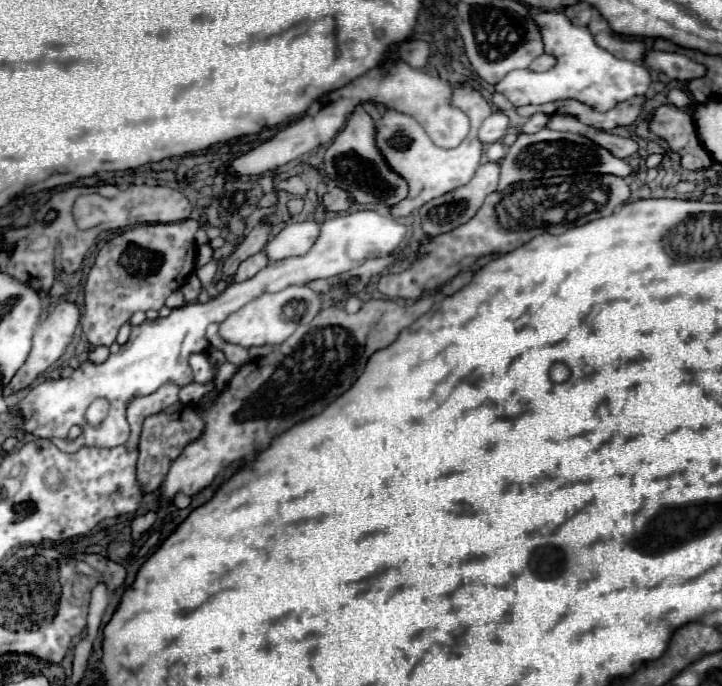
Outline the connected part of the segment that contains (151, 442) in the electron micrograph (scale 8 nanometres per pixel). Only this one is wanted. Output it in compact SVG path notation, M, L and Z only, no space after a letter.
M191 405L175 409L173 413L161 411L161 413L155 413L145 419L141 441L139 441L139 461L137 461L137 479L143 487L143 493L151 493L151 491L159 489L169 465L181 455L181 451L189 443L193 443L201 437L203 427L205 427L205 423L199 417L199 409L191 407Z

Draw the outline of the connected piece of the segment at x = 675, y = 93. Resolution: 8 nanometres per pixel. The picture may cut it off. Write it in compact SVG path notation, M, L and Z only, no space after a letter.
M675 87L675 89L669 91L669 101L671 101L675 107L685 109L685 107L691 105L691 95L689 95L689 91L685 91L685 89L681 89L681 87Z

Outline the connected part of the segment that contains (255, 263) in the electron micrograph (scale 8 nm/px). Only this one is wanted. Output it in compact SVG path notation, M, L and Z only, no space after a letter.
M263 251L257 253L257 255L251 255L249 259L245 259L245 261L239 265L237 273L231 277L231 283L241 283L241 281L245 281L245 279L251 279L253 275L257 275L259 269L267 267L269 263L271 263L271 261L269 261L269 257L267 257Z

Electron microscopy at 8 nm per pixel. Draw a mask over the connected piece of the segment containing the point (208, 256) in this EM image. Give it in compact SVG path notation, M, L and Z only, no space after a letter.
M203 243L198 247L198 255L196 258L196 268L200 268L213 259L213 249L209 243Z

